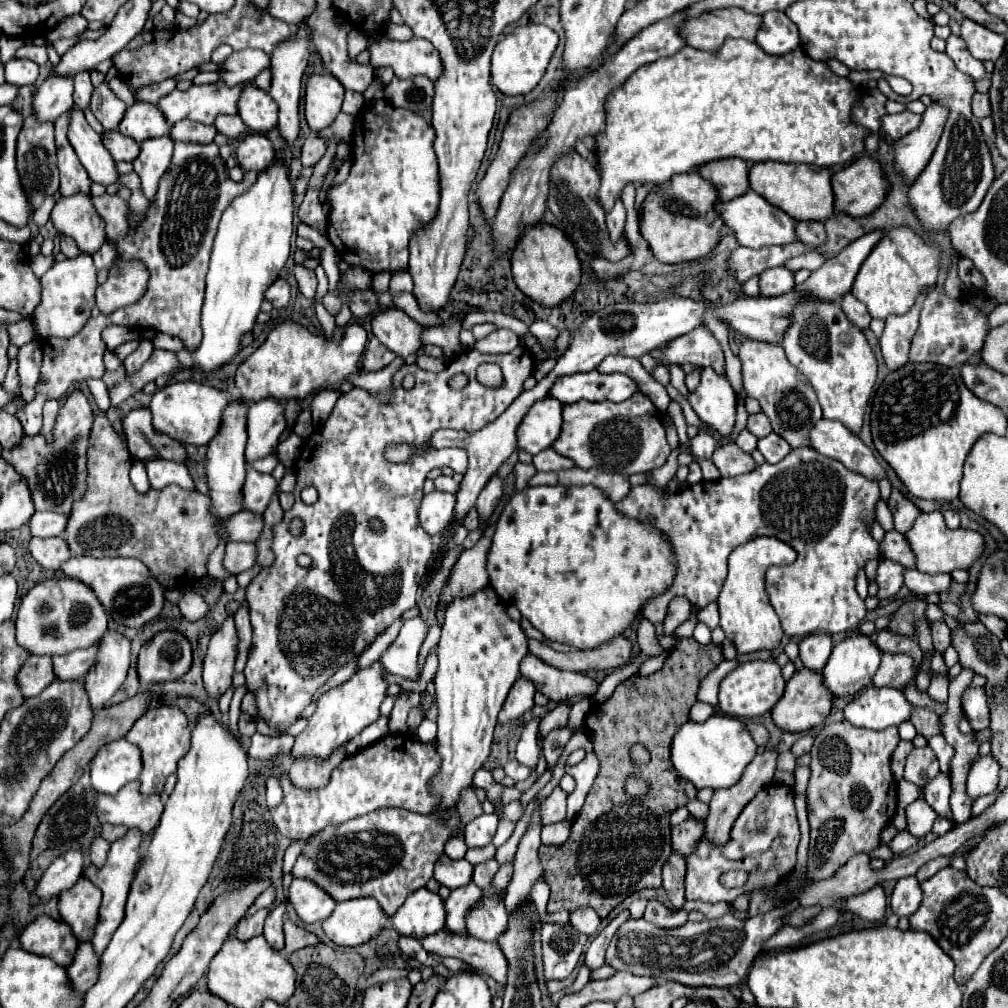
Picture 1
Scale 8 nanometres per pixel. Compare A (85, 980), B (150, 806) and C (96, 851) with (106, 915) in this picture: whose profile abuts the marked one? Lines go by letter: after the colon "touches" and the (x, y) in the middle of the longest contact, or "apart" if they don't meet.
A: touches (94, 949)
B: touches (139, 829)
C: touches (105, 858)

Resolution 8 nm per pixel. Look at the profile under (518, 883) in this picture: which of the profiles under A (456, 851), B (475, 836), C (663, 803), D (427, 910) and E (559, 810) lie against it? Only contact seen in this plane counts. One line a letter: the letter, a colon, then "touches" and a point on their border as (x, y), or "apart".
A: apart
B: apart
C: touches (542, 868)
D: apart
E: touches (540, 816)

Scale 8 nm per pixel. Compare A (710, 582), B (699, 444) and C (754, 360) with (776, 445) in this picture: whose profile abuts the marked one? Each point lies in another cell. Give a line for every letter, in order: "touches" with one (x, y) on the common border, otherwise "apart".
A: touches (778, 461)
B: apart
C: touches (783, 439)

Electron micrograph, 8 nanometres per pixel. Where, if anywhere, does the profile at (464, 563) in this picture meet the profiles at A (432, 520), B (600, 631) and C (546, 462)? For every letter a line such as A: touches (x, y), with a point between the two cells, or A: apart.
A: apart
B: touches (488, 553)
C: apart

